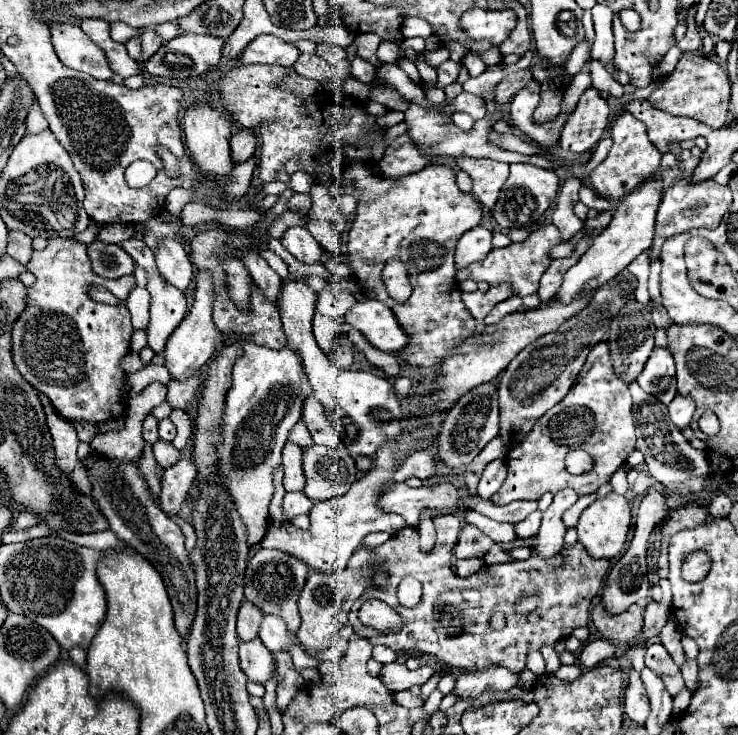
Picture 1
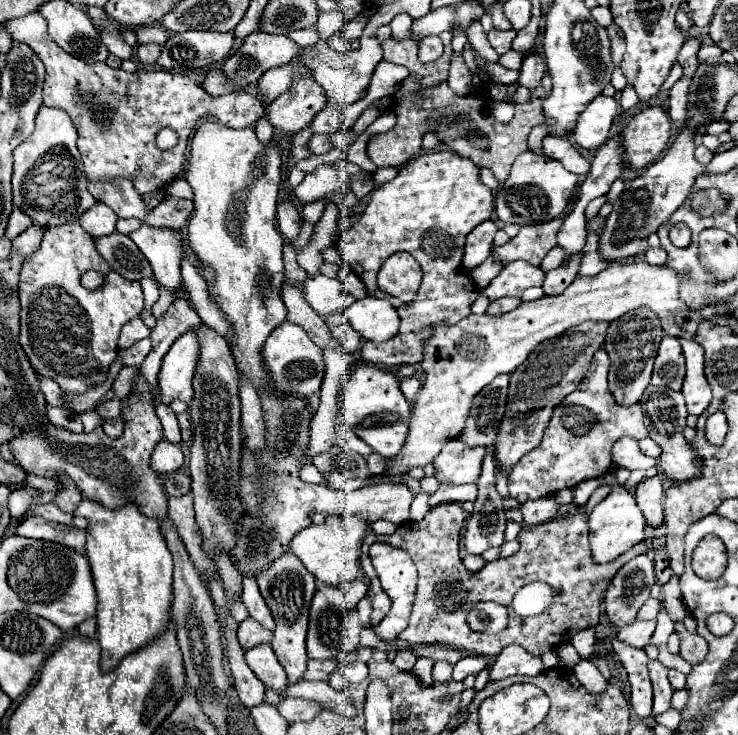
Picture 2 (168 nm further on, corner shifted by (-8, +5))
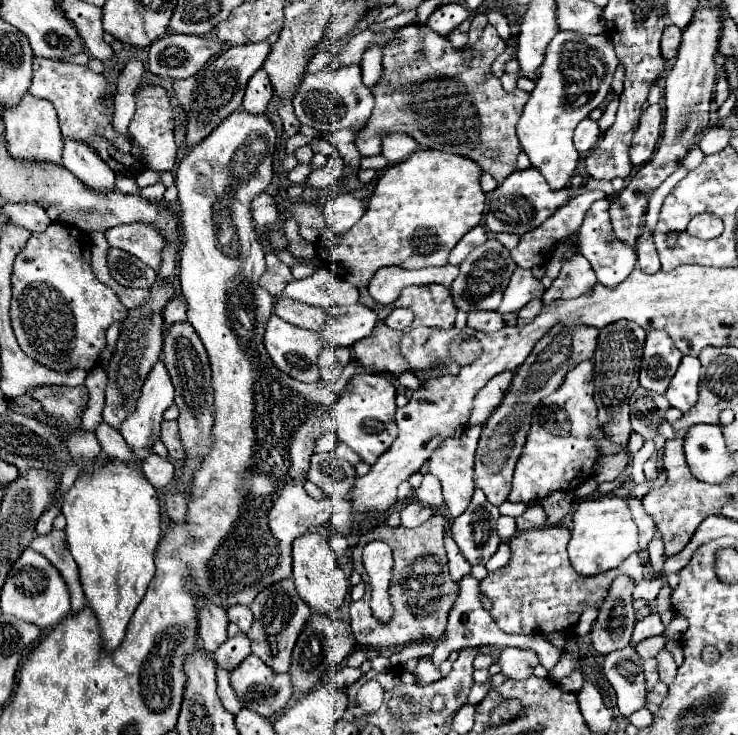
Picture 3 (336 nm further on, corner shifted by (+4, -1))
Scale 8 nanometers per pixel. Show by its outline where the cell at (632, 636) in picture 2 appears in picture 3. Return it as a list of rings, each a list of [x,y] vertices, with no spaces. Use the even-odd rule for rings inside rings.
[[[652,612],[648,618],[636,622],[630,644],[636,646],[636,644],[640,644],[642,640],[646,640],[646,638],[650,638],[650,636],[658,636],[658,634],[662,634],[662,632],[664,632],[662,620],[660,620],[660,616],[658,616],[656,612]]]

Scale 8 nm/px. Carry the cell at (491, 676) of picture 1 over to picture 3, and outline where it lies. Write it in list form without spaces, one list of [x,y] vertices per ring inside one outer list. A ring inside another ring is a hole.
[[[506,648],[498,658],[498,666],[506,678],[526,680],[528,676],[532,676],[532,670],[538,666],[538,658],[530,650]]]

